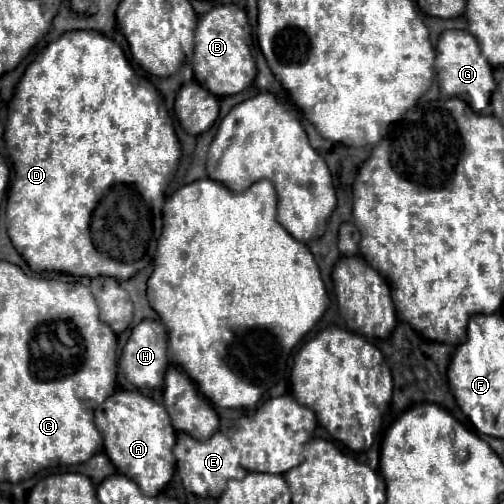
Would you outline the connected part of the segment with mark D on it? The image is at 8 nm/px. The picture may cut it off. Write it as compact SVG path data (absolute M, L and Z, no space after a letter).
M74 30L64 32L58 40L50 42L41 50L36 59L26 68L20 78L14 98L8 105L8 124L4 132L6 148L12 160L12 179L6 200L6 224L8 236L18 250L18 254L28 262L34 272L62 272L72 276L112 276L116 280L130 280L136 272L152 262L156 252L156 240L162 232L162 204L164 190L174 176L180 160L180 142L174 134L172 118L164 106L158 90L146 80L136 76L128 64L122 48L108 36L96 31Z

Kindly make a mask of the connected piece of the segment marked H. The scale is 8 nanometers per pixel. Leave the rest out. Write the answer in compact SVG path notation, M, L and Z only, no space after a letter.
M142 320L122 350L120 368L136 388L160 388L168 368L168 336L160 320Z

